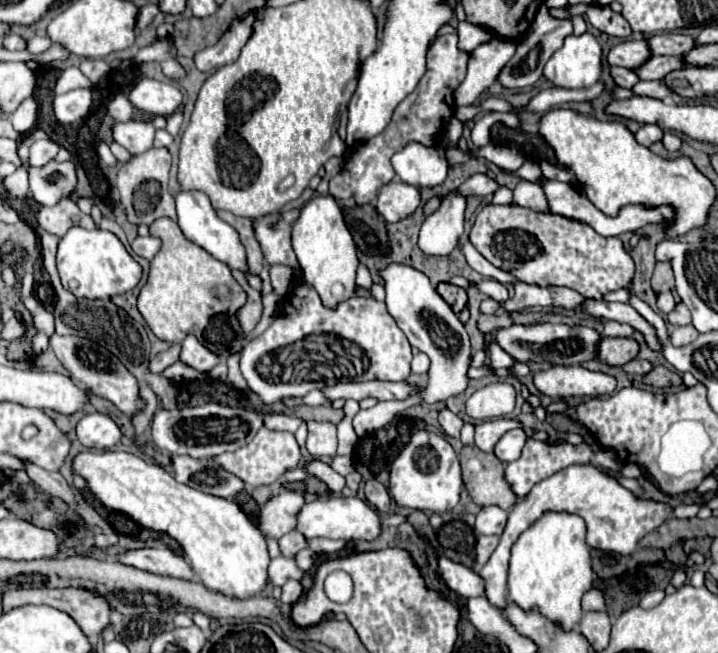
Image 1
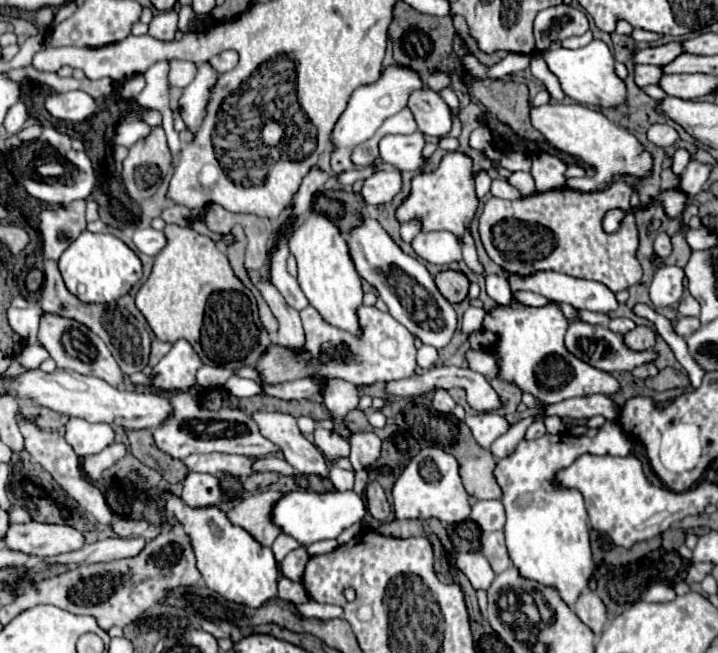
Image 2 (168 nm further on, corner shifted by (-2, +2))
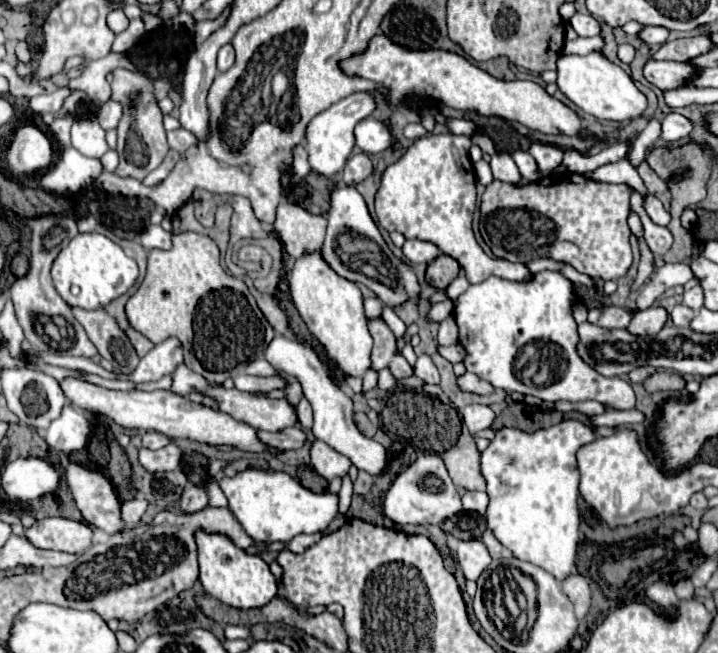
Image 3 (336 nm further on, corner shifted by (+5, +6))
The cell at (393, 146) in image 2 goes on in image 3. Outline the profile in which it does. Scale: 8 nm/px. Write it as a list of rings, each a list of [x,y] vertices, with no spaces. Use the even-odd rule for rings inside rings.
[[[366,118],[362,120],[356,130],[356,146],[362,148],[366,154],[382,154],[392,146],[392,136],[388,128],[376,120],[376,118]]]

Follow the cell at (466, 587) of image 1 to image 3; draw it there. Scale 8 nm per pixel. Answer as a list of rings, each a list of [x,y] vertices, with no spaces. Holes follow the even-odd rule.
[[[480,540],[458,542],[456,554],[458,554],[458,562],[462,566],[462,572],[464,572],[466,580],[478,580],[478,576],[490,564],[490,554]]]

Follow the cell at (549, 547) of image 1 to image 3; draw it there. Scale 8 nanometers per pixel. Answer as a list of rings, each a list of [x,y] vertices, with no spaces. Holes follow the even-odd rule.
[[[564,420],[556,426],[536,430],[532,434],[502,428],[490,446],[482,452],[482,476],[486,478],[486,492],[490,496],[486,520],[494,536],[514,554],[514,558],[530,562],[534,566],[550,572],[558,582],[564,582],[576,564],[576,550],[580,542],[580,514],[578,514],[578,472],[576,472],[576,452],[580,446],[594,442],[594,432],[578,422]]]

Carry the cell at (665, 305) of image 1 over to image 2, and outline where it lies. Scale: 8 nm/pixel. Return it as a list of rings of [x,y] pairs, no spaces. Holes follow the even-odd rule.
[[[663,266],[659,268],[663,272],[655,272],[651,288],[649,288],[649,296],[651,296],[651,304],[655,308],[661,306],[673,306],[681,300],[683,296],[683,276],[679,270],[679,266]]]

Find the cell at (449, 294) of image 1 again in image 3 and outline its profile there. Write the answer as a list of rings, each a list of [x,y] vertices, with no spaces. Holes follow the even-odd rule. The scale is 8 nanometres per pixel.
[[[442,254],[432,264],[428,264],[426,282],[438,290],[446,290],[450,286],[450,282],[458,276],[458,272],[460,272],[458,262],[454,258]]]

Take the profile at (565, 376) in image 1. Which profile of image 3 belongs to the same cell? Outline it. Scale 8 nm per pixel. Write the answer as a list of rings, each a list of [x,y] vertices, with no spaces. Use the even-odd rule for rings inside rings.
[[[538,272],[530,282],[510,282],[490,276],[480,284],[472,284],[456,302],[454,316],[460,328],[460,344],[466,348],[464,366],[468,372],[474,372],[482,380],[490,382],[494,388],[502,388],[506,392],[520,392],[526,396],[536,396],[544,402],[582,402],[596,400],[602,404],[610,404],[616,410],[632,410],[634,408],[634,390],[630,382],[622,378],[606,378],[590,368],[576,352],[578,332],[576,322],[572,318],[572,304],[576,296],[572,294],[572,282],[558,272]]]

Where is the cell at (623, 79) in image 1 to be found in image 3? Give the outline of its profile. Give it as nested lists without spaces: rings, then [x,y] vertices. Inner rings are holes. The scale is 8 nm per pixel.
[[[646,62],[644,66],[644,78],[658,86],[660,90],[670,90],[670,88],[678,88],[684,84],[684,80],[688,80],[692,76],[692,72],[696,72],[696,66],[688,64],[688,62]]]

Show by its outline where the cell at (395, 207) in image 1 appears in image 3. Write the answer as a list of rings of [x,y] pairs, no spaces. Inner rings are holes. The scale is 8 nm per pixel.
[[[356,154],[344,166],[344,184],[356,186],[364,182],[368,176],[372,176],[372,172],[374,172],[374,166],[370,158],[366,154]]]

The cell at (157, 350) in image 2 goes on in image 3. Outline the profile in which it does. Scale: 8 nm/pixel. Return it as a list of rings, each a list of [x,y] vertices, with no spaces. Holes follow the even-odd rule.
[[[128,328],[126,330],[126,334],[128,334],[128,338],[130,338],[130,342],[134,344],[134,348],[136,348],[136,354],[142,358],[144,354],[148,354],[152,348],[154,348],[154,342],[150,342],[144,334],[140,334],[140,332],[136,332],[134,328]]]

